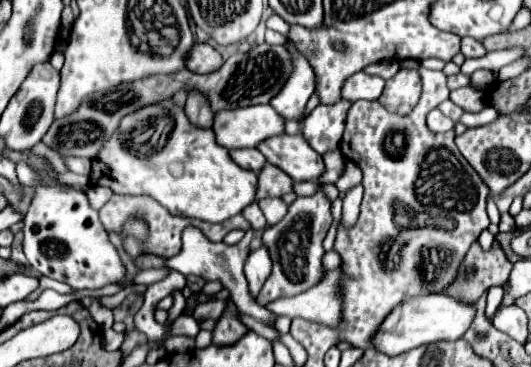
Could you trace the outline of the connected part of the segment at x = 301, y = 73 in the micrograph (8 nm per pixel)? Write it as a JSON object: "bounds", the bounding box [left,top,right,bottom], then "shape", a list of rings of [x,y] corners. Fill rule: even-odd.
{"bounds":[270,52,314,120],"shape":[[[290,52],[292,58],[292,78],[284,82],[284,90],[272,98],[270,106],[286,120],[298,120],[306,108],[308,98],[314,92],[314,70],[308,60],[296,52]]]}

